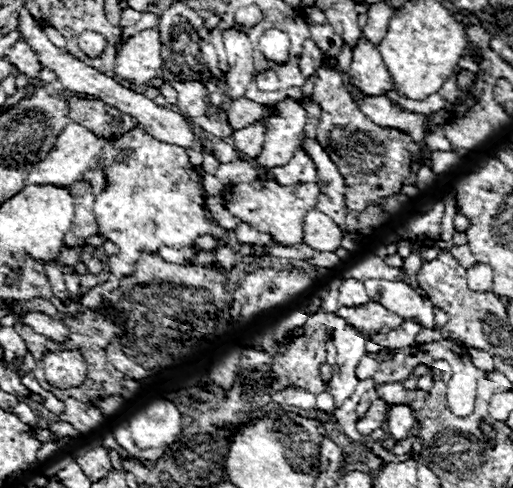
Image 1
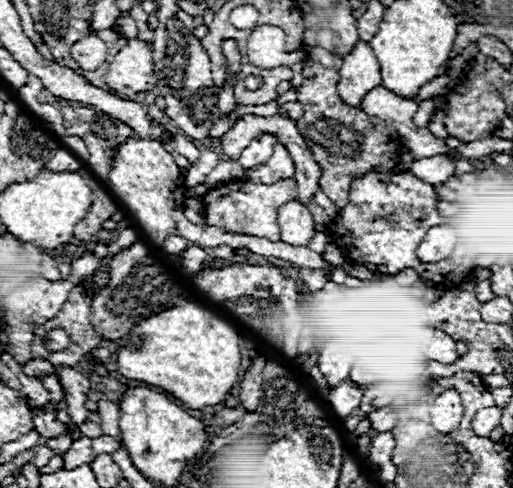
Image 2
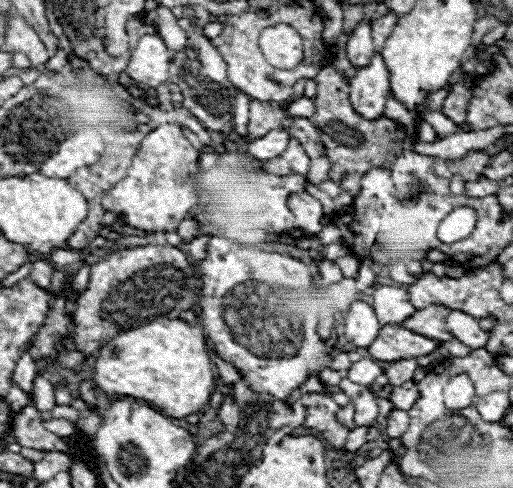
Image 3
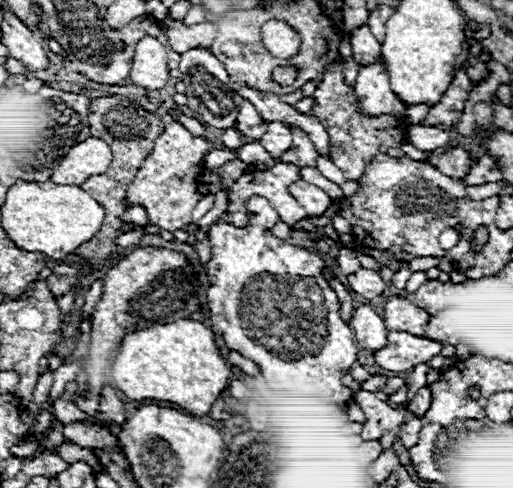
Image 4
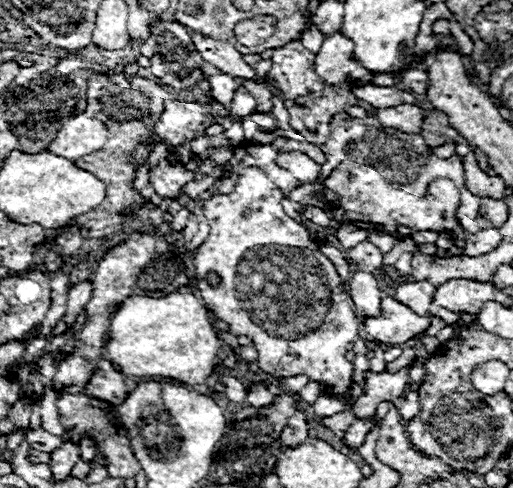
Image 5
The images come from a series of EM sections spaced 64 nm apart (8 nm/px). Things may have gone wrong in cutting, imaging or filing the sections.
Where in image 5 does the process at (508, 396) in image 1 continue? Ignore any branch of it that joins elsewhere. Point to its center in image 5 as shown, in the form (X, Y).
(490, 378)

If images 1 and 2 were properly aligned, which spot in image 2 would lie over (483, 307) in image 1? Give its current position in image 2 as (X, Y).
(500, 340)

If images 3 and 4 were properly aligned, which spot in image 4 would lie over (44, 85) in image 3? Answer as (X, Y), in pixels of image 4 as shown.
(48, 92)

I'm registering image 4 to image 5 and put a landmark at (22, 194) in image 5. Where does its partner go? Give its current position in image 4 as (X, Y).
(25, 220)

